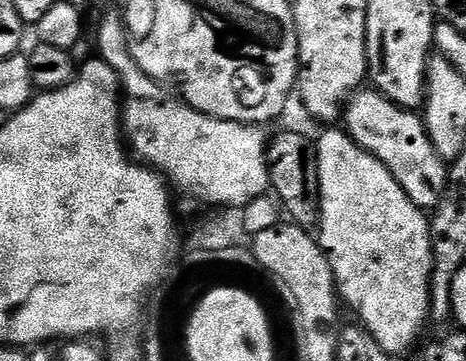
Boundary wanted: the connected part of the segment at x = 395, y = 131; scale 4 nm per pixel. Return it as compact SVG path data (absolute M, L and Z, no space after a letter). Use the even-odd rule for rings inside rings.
M359 90L344 109L344 128L361 148L368 150L400 182L404 194L423 210L434 210L446 192L448 164L432 146L423 117L417 111L393 104L377 90Z

